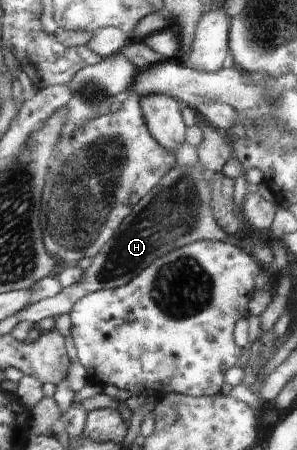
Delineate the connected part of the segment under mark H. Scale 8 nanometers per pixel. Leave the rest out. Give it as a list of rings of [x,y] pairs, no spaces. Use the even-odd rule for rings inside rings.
[[[176,164],[161,177],[156,185],[157,188],[151,189],[145,198],[133,205],[131,212],[119,224],[116,233],[92,257],[91,265],[84,270],[79,281],[62,288],[59,294],[51,298],[38,300],[22,308],[16,312],[19,320],[37,324],[47,317],[56,319],[59,315],[68,315],[71,308],[87,294],[123,286],[160,256],[198,240],[228,242],[245,247],[260,266],[266,269],[274,259],[271,248],[267,246],[266,236],[242,241],[225,234],[212,216],[211,186],[207,182],[207,174],[199,164],[195,168],[185,168]],[[155,200],[165,200],[165,202],[155,202]]]

